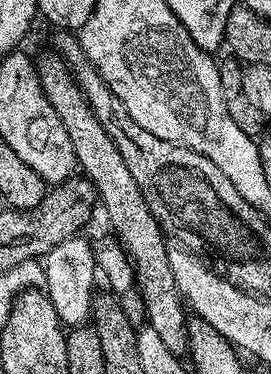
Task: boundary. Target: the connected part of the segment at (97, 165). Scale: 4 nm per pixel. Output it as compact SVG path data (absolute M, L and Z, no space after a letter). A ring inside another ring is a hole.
M54 56L43 57L37 61L43 94L49 99L53 111L57 111L71 140L78 168L81 167L87 172L86 180L93 186L98 204L99 201L103 204L103 209L107 212L116 235L119 236L118 244L131 261L134 269L134 288L142 304L146 324L151 325L153 331L157 331L157 336L165 343L165 347L169 347L169 351L178 355L186 354L188 318L185 303L173 279L173 267L169 267L169 245L168 242L163 242L165 230L147 208L141 187L137 187L137 179L129 175L129 167L125 159L121 159L121 151L117 151L113 139L109 139L105 127L101 127L97 115L93 115L85 95L79 90L70 65L62 56Z

